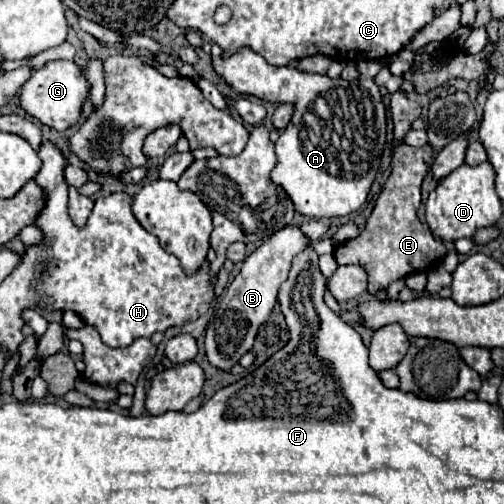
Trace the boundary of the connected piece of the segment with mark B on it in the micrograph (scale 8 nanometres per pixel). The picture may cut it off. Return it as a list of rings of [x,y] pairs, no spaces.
[[[289,224],[283,230],[277,230],[271,238],[267,238],[241,266],[239,274],[227,286],[227,292],[219,304],[215,320],[207,326],[205,336],[205,352],[213,366],[231,370],[239,362],[239,358],[251,350],[253,338],[259,326],[271,314],[277,302],[277,290],[287,280],[293,258],[309,246],[309,238],[301,232],[299,226]]]

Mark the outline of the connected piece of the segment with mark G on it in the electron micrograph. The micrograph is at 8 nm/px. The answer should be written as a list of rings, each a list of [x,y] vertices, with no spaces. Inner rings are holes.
[[[55,60],[39,68],[31,76],[31,80],[21,88],[21,106],[27,114],[37,118],[39,122],[63,132],[79,122],[87,94],[89,94],[89,86],[83,70],[73,60]]]

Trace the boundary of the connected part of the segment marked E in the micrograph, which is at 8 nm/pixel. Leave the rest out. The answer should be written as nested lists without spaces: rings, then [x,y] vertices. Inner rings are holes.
[[[401,144],[393,154],[393,170],[387,178],[371,216],[365,222],[365,228],[357,238],[345,240],[335,250],[337,264],[357,264],[363,266],[369,284],[367,292],[377,294],[385,290],[391,282],[405,278],[413,272],[427,272],[435,268],[447,254],[447,248],[441,240],[437,240],[431,230],[419,222],[417,208],[421,204],[421,182],[429,172],[433,162],[433,146],[425,144],[421,148],[413,148]]]

